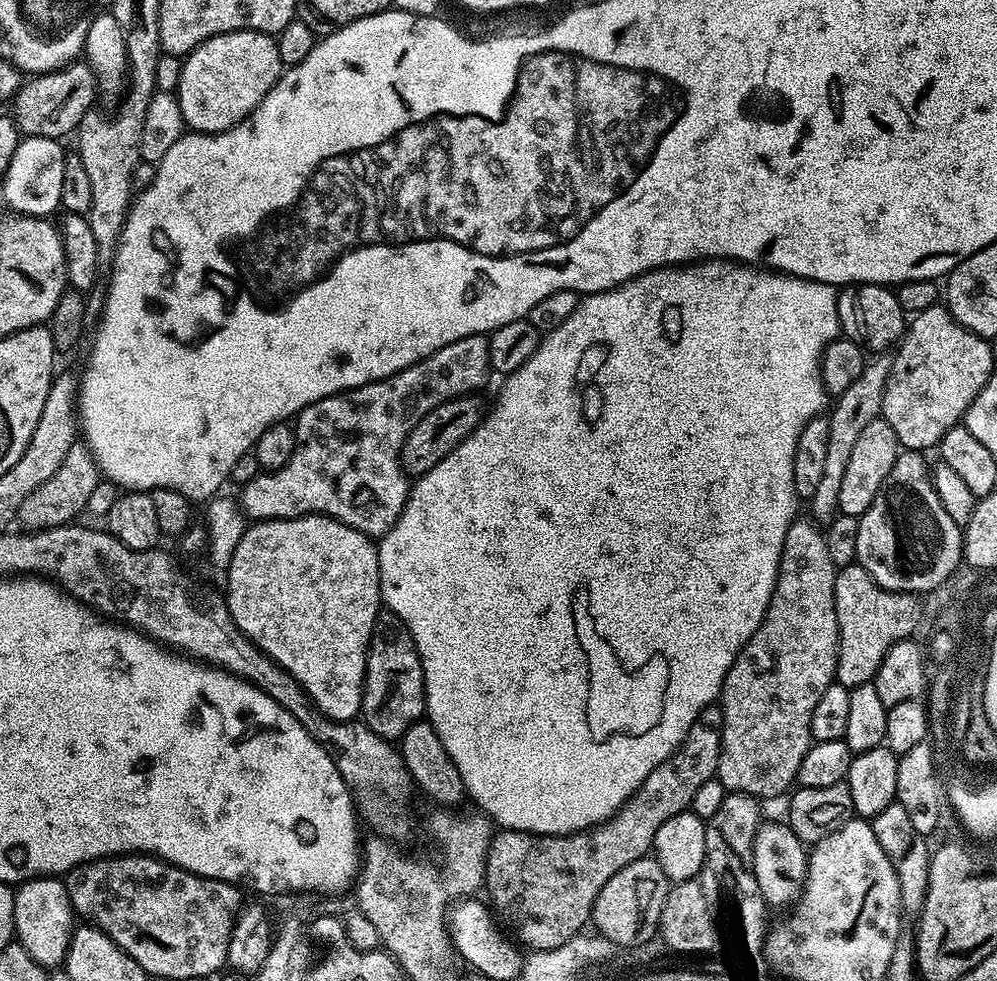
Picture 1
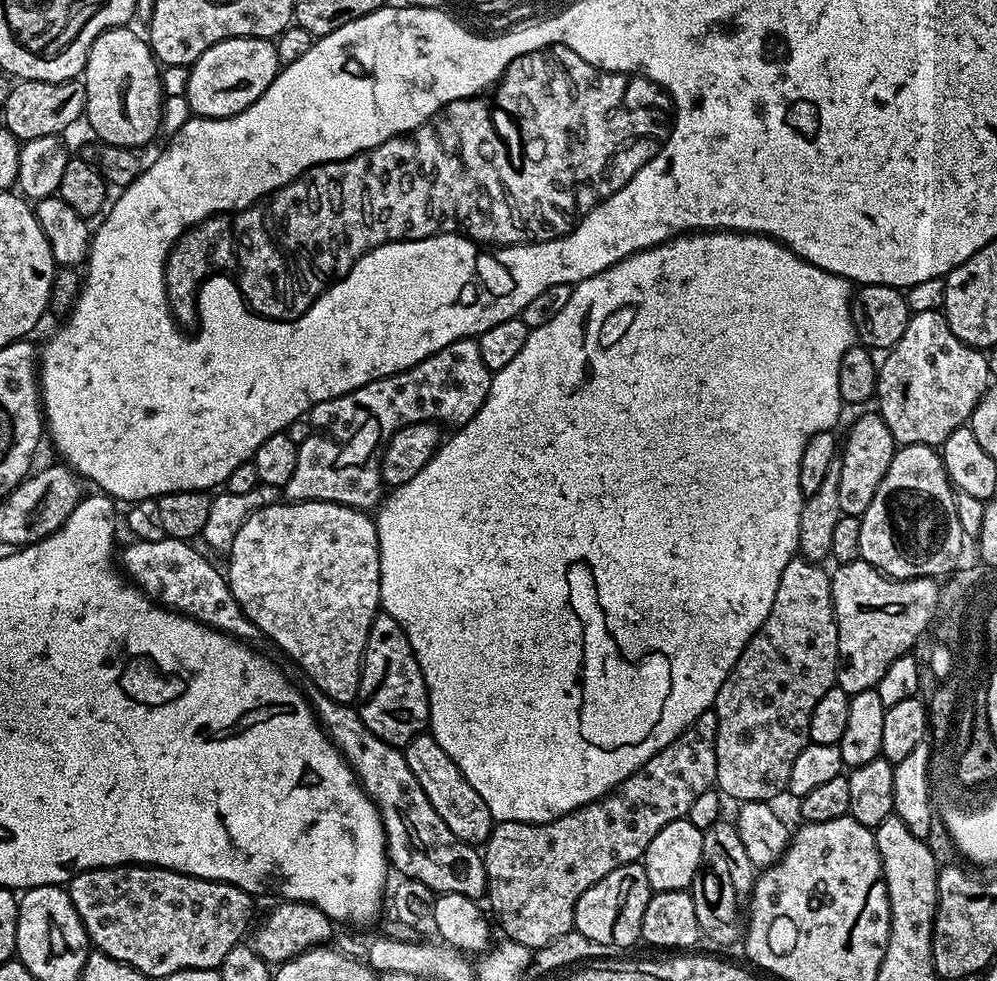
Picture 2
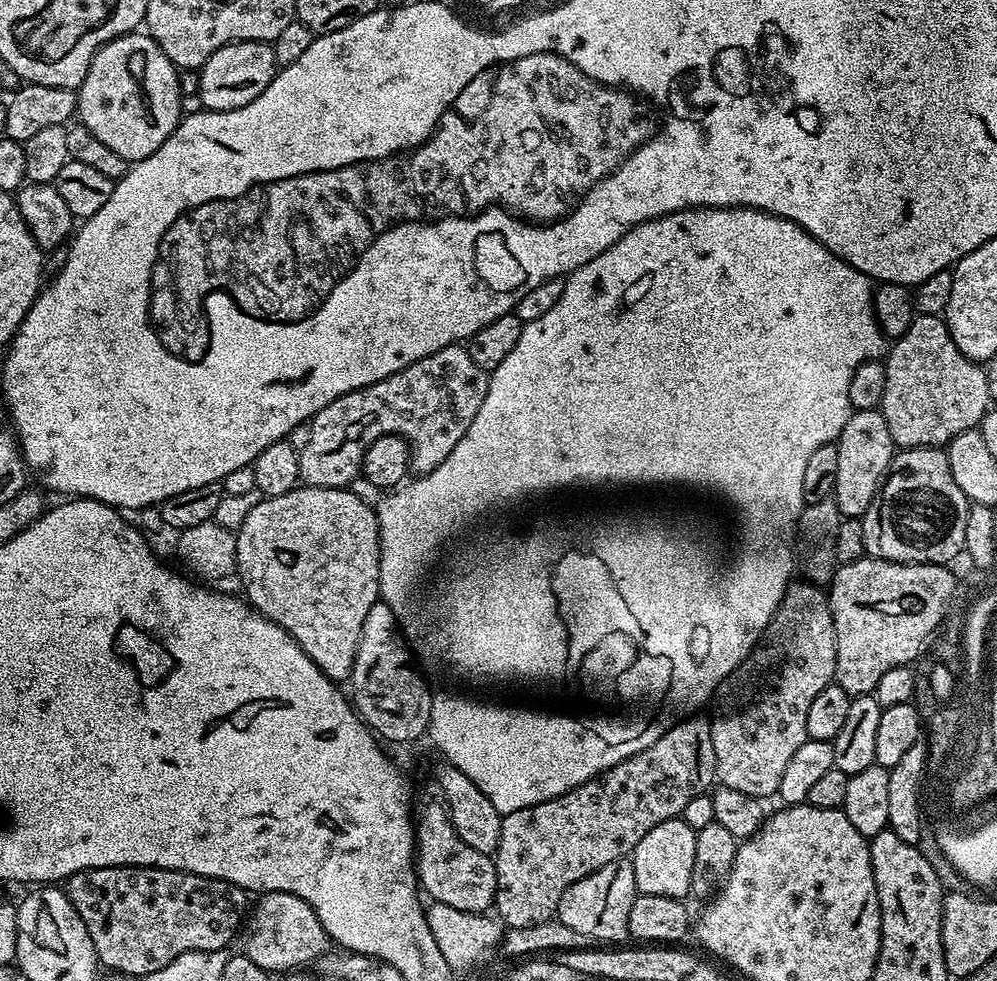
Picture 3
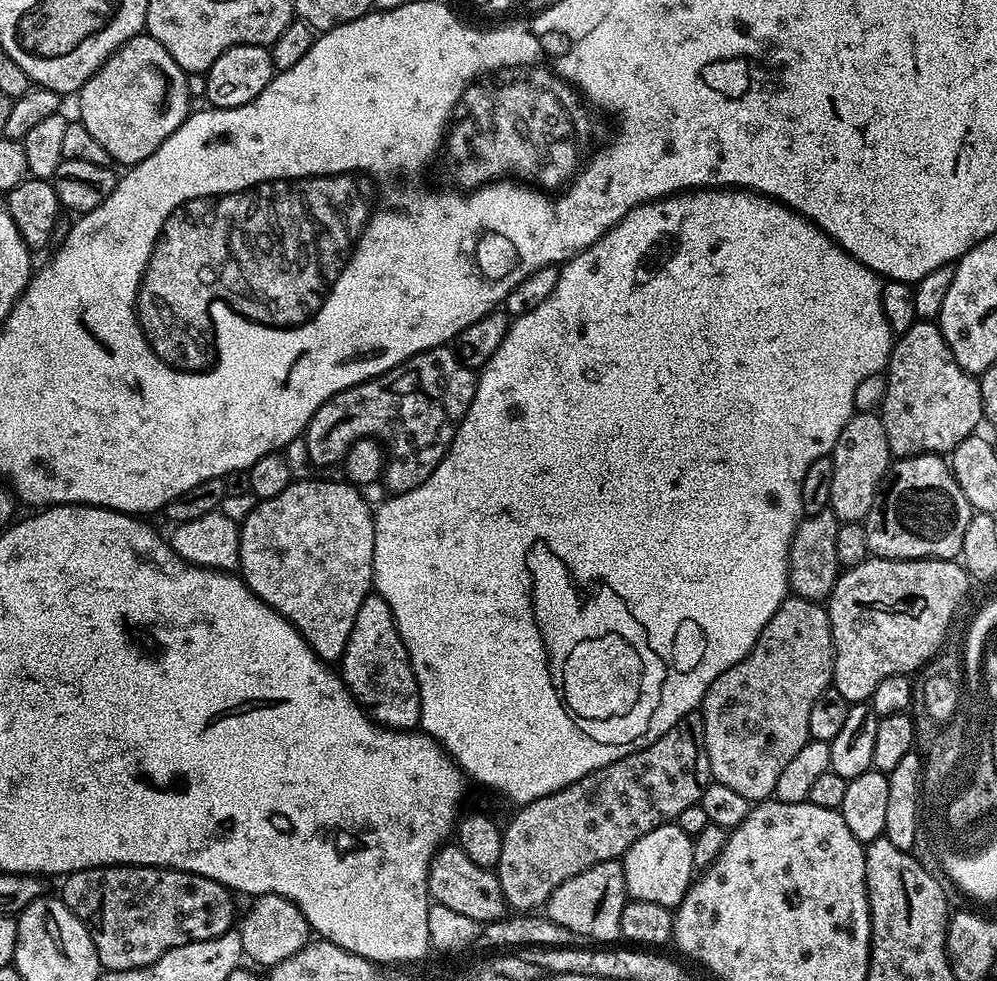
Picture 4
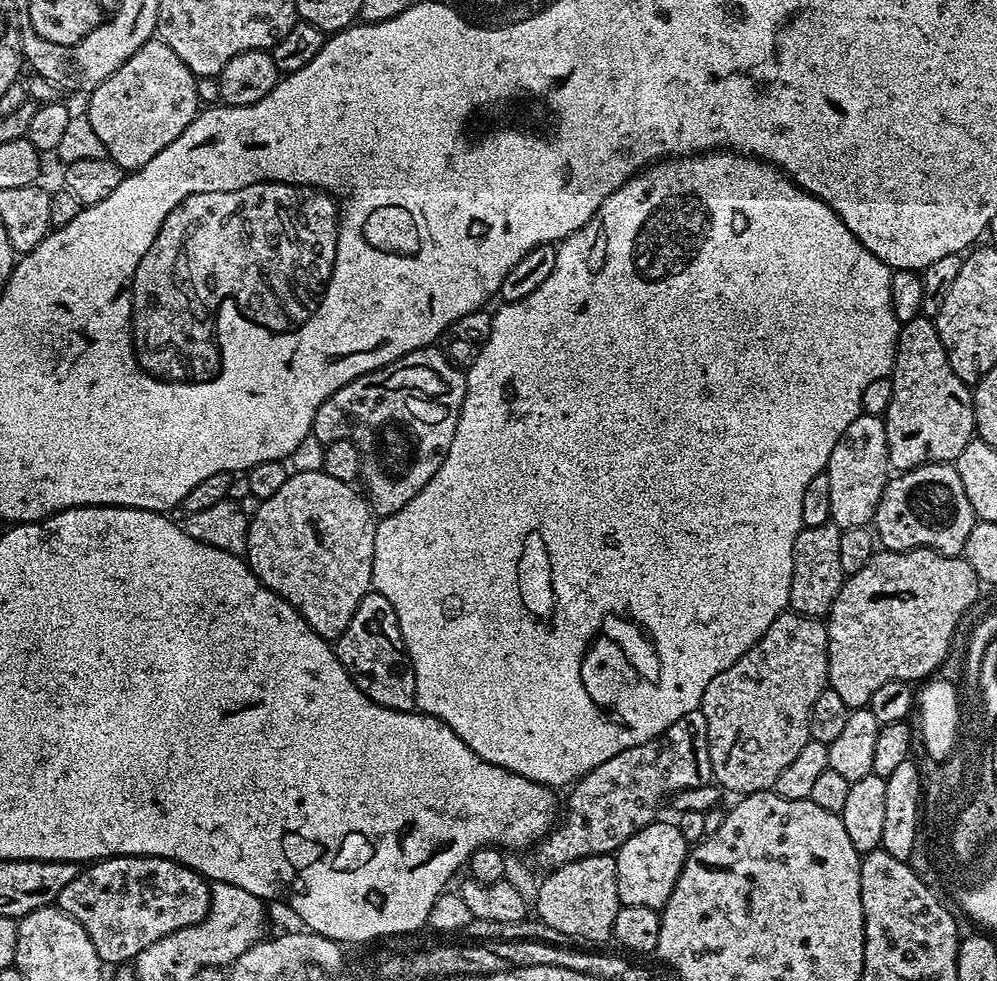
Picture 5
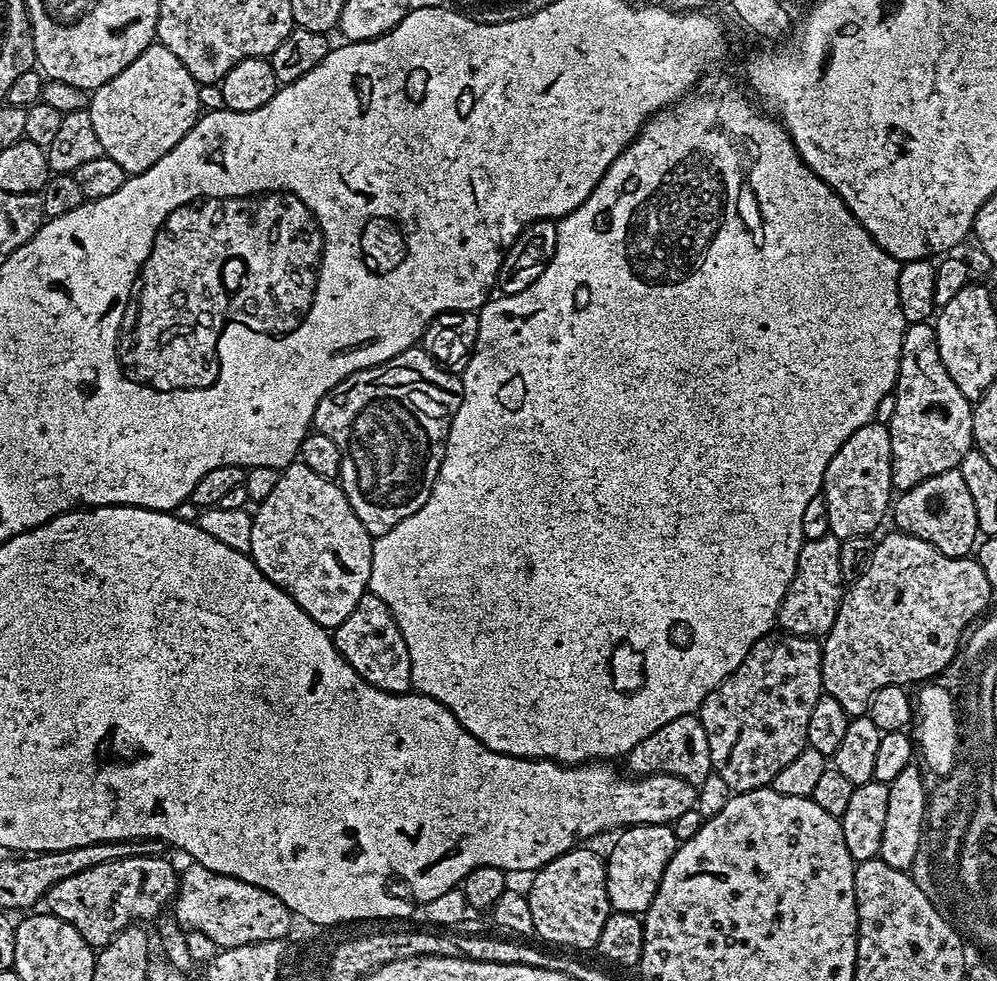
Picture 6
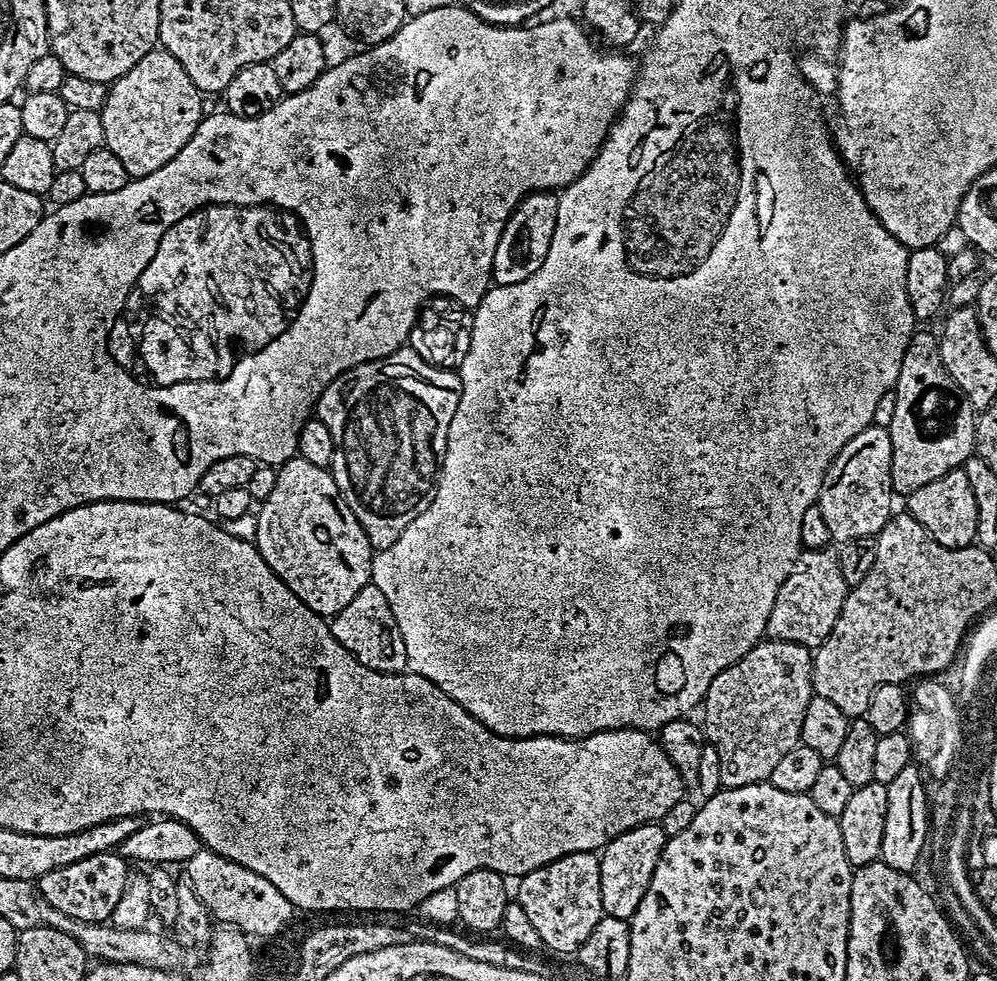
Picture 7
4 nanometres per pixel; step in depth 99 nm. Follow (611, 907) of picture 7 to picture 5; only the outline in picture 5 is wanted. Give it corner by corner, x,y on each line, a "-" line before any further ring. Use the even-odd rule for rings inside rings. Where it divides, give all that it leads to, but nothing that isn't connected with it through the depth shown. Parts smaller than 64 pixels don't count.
664,820
658,821
657,824
652,823
645,823
642,830
638,830
630,838
626,838
626,842
622,842
622,846
614,853
616,877
618,878
618,898
621,905
650,906
657,910
663,909
664,903
670,898
670,894
674,890
674,882
678,882
678,874
688,857
690,846
686,842
686,838
682,838
679,823
667,824

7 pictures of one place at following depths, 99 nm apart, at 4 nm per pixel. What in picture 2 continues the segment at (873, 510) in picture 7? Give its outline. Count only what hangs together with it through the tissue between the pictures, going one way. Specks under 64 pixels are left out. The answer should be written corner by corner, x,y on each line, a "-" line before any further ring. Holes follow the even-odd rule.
879,411
864,412
848,428
848,437
843,437
842,451
839,453
840,473
838,474
838,506
846,516
863,516
866,506
874,502
886,470
897,450
897,442
890,434
890,426
880,417

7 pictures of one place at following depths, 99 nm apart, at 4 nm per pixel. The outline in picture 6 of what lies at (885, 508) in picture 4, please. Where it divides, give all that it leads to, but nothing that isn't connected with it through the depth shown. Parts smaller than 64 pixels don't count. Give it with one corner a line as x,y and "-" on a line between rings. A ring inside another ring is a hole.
958,470
934,474
934,478
899,493
891,505
890,520
899,531
930,542
947,556
968,556
978,544
978,514
974,514
970,489

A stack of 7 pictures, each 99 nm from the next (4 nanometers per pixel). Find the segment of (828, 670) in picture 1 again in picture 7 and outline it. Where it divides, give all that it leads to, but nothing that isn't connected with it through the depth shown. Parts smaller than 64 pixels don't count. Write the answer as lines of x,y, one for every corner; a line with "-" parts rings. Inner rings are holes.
765,638
742,658
738,658
738,662
722,670
722,674
718,674
714,682
710,682
708,693
702,701
702,727
706,733
707,743
712,744
718,754
718,762
722,766
723,787
737,788
765,783
775,764
800,743
802,714
806,714
806,706
814,695
812,657
813,653
806,646

